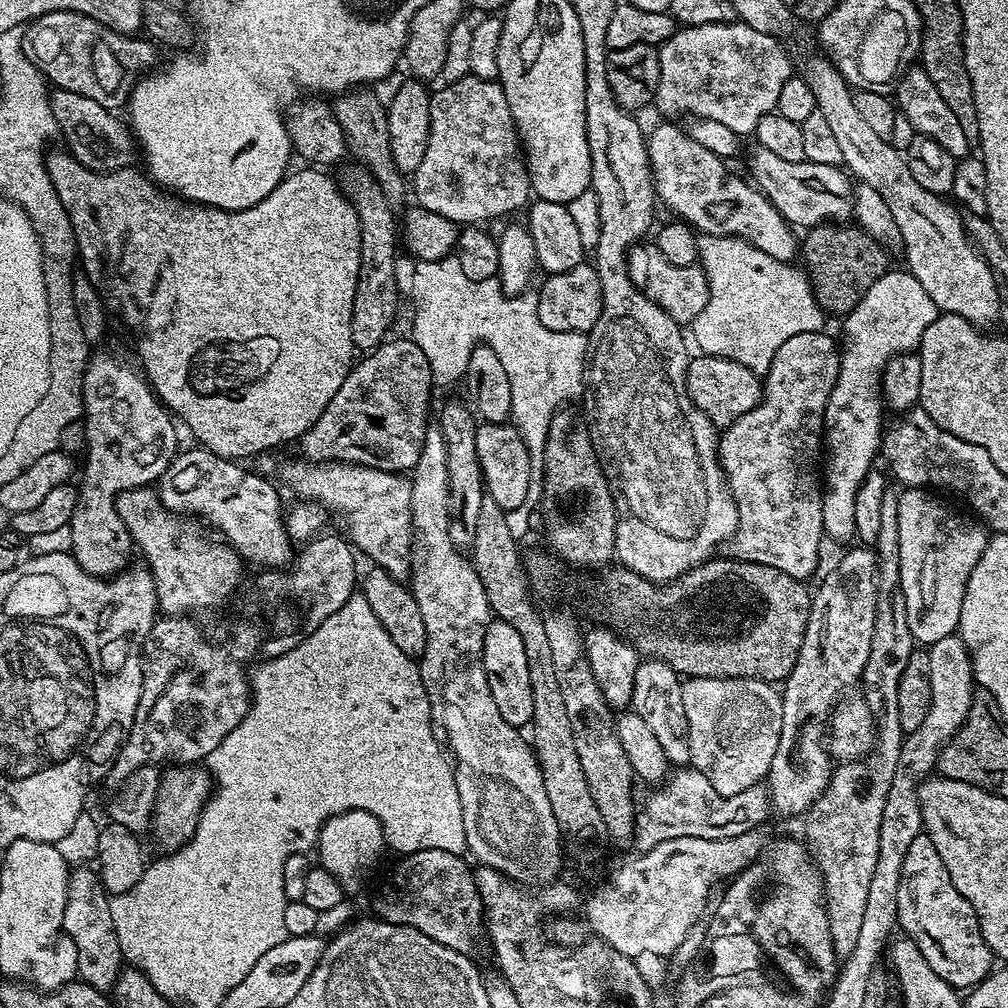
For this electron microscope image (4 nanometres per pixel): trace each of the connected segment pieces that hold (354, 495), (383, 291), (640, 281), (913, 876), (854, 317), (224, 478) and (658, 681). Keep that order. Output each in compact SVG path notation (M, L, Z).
M303 458L295 459L281 466L279 483L297 492L301 501L318 502L331 515L333 512L341 516L348 523L347 539L361 553L364 551L375 567L385 568L395 580L407 581L414 568L411 479L394 472L338 460L314 464Z
M363 166L348 168L341 176L338 183L345 197L356 205L358 222L360 223L360 265L358 266L358 290L354 290L354 314L350 318L350 334L352 335L352 347L361 353L367 354L383 344L388 332L392 328L392 319L400 308L400 288L396 285L396 244L398 248L398 218L392 214L393 207L382 194L382 188L378 186L376 179L368 173Z
M637 242L633 244L628 252L628 273L634 282L634 286L641 292L645 292L652 301L674 322L681 326L690 326L698 314L702 314L702 309L706 306L706 298L709 294L709 286L706 282L706 274L699 263L690 266L674 266L666 262L666 257L662 255L662 250L654 242Z
M923 834L910 842L906 862L902 862L896 918L899 927L904 927L903 935L915 942L918 950L922 950L922 958L930 962L934 974L938 974L938 978L945 980L950 987L971 990L993 971L994 955L983 940L970 902L954 890L950 874L946 874L946 866L942 866L938 850L934 850L934 842Z
M889 270L884 273L882 278L878 278L878 282L874 282L874 286L870 286L870 290L866 290L866 294L860 301L858 301L851 310L849 310L843 317L842 323L844 323L844 344L842 340L842 351L840 354L840 369L838 370L838 378L836 384L830 390L830 398L828 399L828 405L824 411L824 435L822 437L823 447L826 449L826 467L822 472L822 484L824 501L822 502L822 522L824 523L824 535L830 541L832 540L852 540L856 535L855 522L854 522L854 502L855 496L858 494L859 488L863 484L863 480L867 478L867 474L873 471L874 465L872 464L878 460L878 453L882 448L882 437L886 431L886 423L884 424L884 412L885 407L882 405L882 393L880 391L880 376L884 372L886 362L898 352L914 352L919 349L920 339L922 334L926 330L926 326L930 326L930 322L934 322L934 318L938 314L938 309L934 306L934 298L930 298L930 294L926 294L925 288L922 287L922 282L918 282L918 278L914 278L911 272L907 270L901 270L901 272L895 272L895 270Z
M192 446L189 452L181 451L161 474L158 495L168 511L188 518L201 516L210 527L217 528L221 532L217 533L245 561L265 564L263 567L268 570L280 570L291 565L294 544L288 534L285 509L280 509L277 485L273 484L256 472L247 472L235 460L222 458L208 448Z
M651 658L641 659L638 670L634 674L634 694L630 705L631 711L637 712L646 722L646 726L650 726L654 738L658 738L658 742L662 742L662 750L666 754L669 765L684 766L692 759L690 754L690 746L688 745L688 723L684 720L684 709L679 707L682 702L682 677L679 672L675 672L673 668L666 662L654 660Z

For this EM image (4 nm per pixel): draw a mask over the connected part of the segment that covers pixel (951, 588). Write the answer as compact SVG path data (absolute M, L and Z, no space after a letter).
M927 487L904 488L898 495L898 562L900 563L900 593L905 602L906 626L910 626L913 641L920 646L930 646L938 638L953 635L960 627L962 598L966 582L986 550L990 532L979 519L967 520L951 512Z

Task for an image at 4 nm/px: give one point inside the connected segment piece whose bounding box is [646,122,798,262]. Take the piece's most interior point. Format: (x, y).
(692, 182)

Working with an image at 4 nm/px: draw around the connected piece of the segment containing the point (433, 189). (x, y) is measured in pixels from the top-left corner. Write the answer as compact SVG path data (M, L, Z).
M471 74L441 87L432 92L430 142L426 146L426 158L422 158L422 166L414 174L415 203L464 226L496 220L515 208L523 209L530 200L528 168L504 87L496 80L483 80Z

